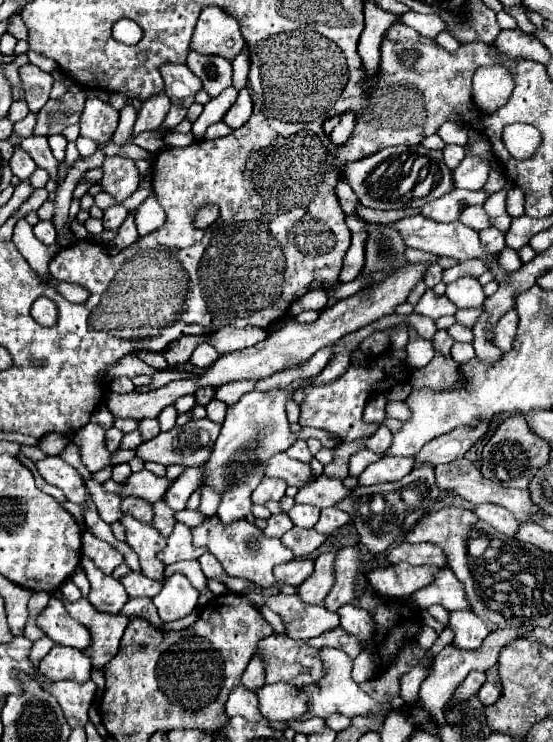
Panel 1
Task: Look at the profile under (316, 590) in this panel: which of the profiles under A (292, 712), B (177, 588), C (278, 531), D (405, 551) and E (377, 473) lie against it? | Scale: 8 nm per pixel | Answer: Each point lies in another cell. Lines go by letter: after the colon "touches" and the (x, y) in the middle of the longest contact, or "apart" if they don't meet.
A: apart
B: apart
C: apart
D: apart
E: apart

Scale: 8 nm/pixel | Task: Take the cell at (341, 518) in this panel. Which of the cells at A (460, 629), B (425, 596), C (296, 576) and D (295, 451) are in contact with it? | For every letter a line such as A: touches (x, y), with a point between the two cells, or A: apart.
A: apart
B: apart
C: apart
D: apart

